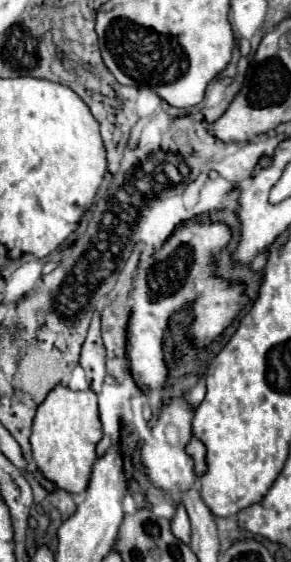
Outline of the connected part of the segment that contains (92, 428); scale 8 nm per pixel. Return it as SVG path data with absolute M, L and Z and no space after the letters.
M57 385L39 405L33 419L31 447L39 471L59 489L81 493L87 489L93 463L97 459L95 445L101 439L101 421L97 415L97 395L91 389L71 391Z

